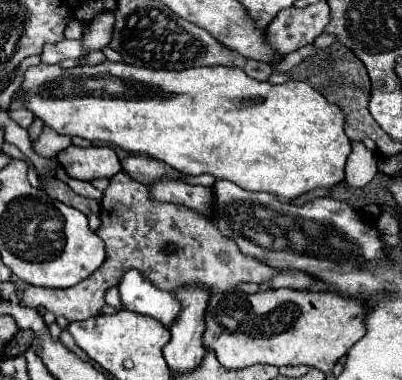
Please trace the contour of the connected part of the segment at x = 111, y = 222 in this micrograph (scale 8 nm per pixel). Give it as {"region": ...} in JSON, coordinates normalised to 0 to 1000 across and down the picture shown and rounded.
{"region":[[[294,453],[289,463],[274,468],[274,489],[259,500],[259,521],[249,532],[249,600],[244,621],[264,637],[264,684],[259,695],[209,742],[179,753],[179,758],[90,758],[70,753],[50,784],[55,805],[70,811],[95,811],[109,805],[119,821],[134,832],[159,832],[169,847],[199,847],[219,842],[249,826],[259,795],[259,774],[269,758],[294,753],[299,732],[318,711],[343,711],[358,721],[388,758],[398,763],[433,763],[458,747],[502,747],[522,758],[527,768],[557,768],[557,763],[582,763],[597,742],[637,742],[657,747],[667,732],[687,726],[697,711],[677,711],[672,700],[657,700],[657,689],[637,679],[617,679],[612,668],[597,668],[597,653],[572,637],[572,626],[557,626],[542,605],[537,589],[517,574],[502,574],[502,563],[488,563],[483,553],[463,553],[458,542],[433,542],[433,537],[403,537],[403,532],[378,532],[368,516],[368,495],[348,479],[333,479],[313,453]]]}

